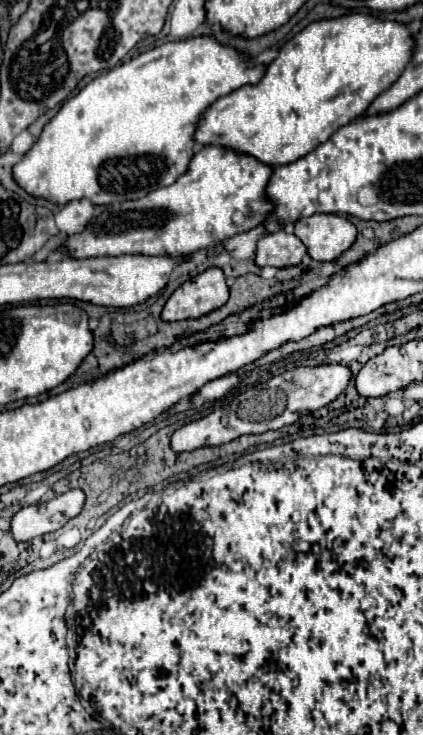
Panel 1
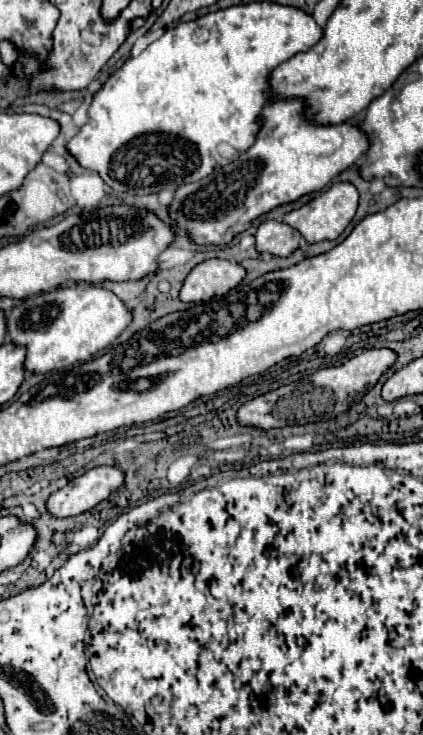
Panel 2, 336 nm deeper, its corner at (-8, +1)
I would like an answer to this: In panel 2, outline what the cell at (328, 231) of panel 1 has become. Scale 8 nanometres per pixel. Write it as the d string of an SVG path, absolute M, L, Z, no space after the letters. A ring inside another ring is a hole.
M334 183L326 193L318 195L316 199L312 199L304 207L300 207L298 211L290 211L284 217L284 223L298 229L300 235L308 243L332 241L332 239L336 239L344 233L344 229L350 225L356 209L358 209L358 191L356 191L356 187L350 185L350 183Z

